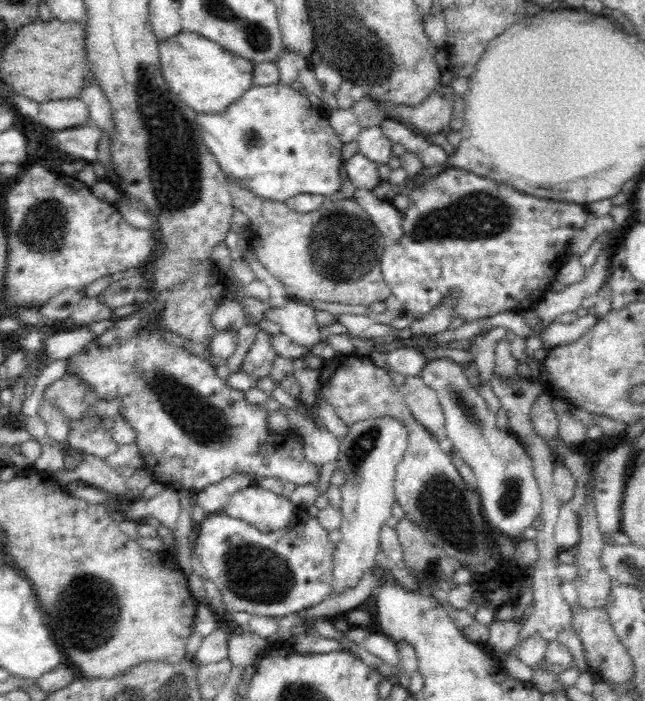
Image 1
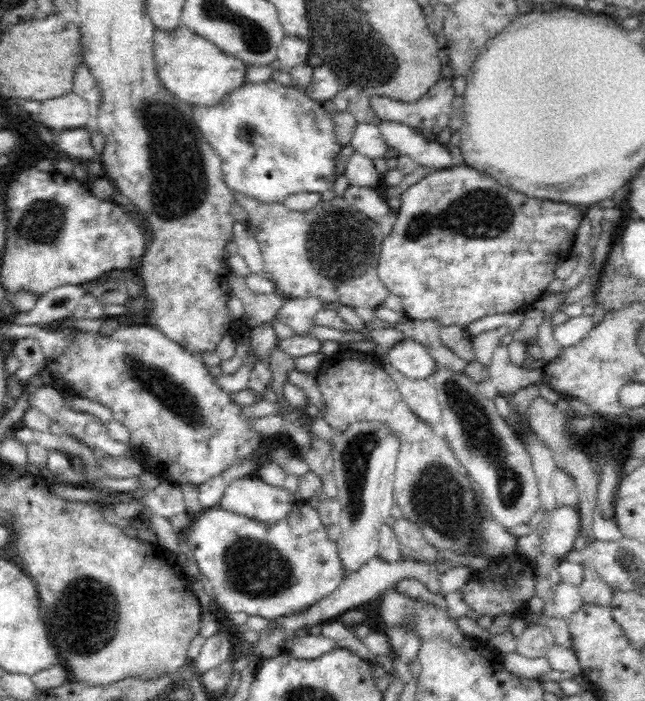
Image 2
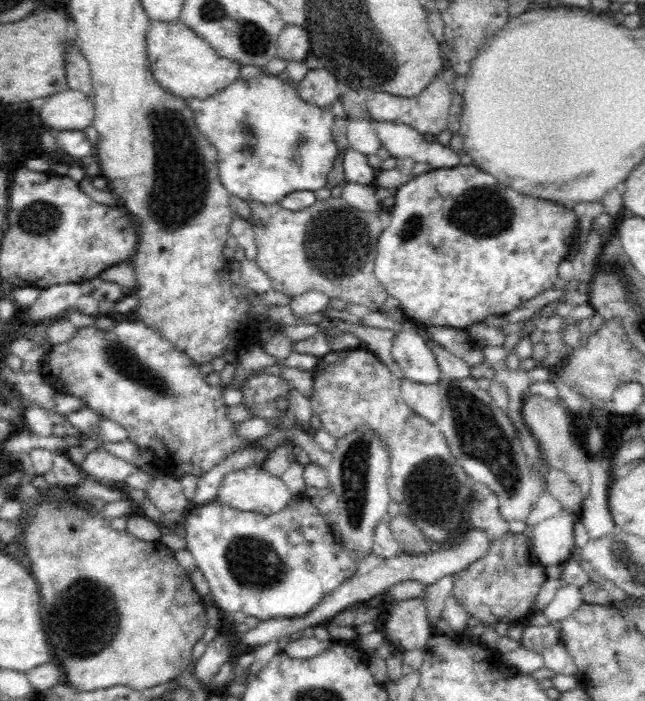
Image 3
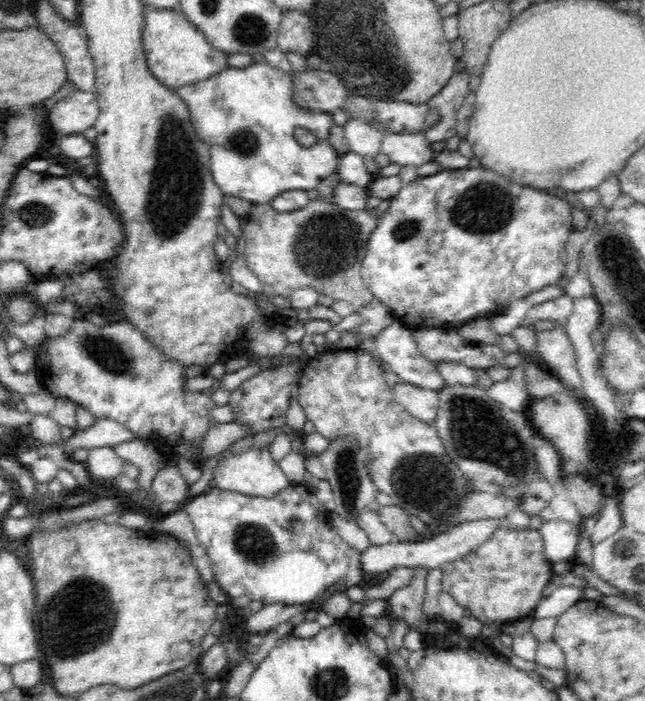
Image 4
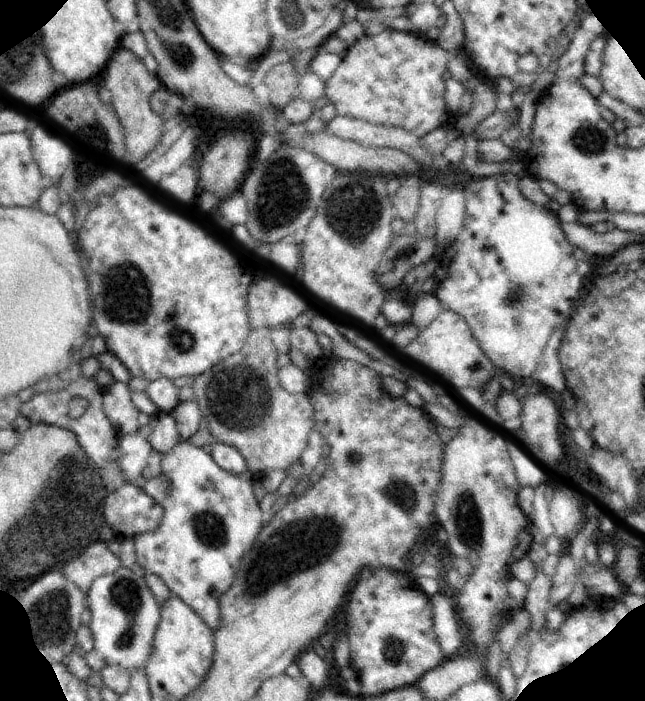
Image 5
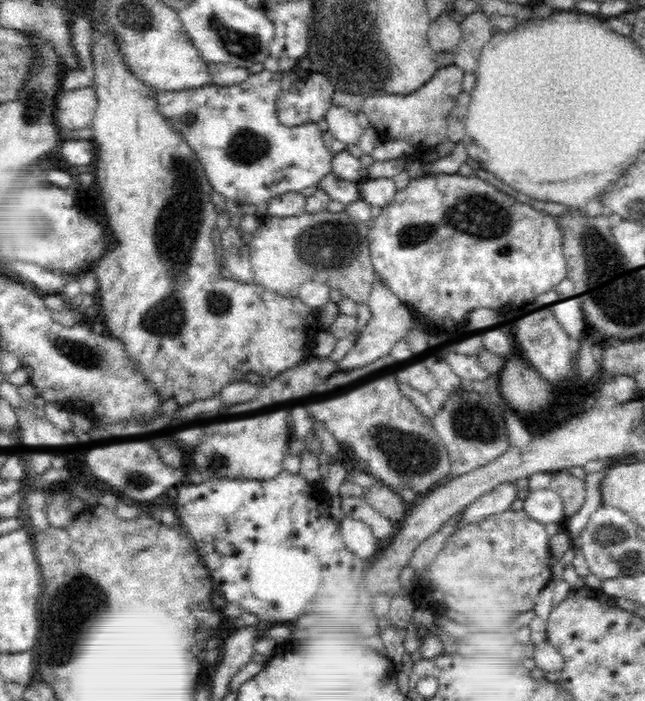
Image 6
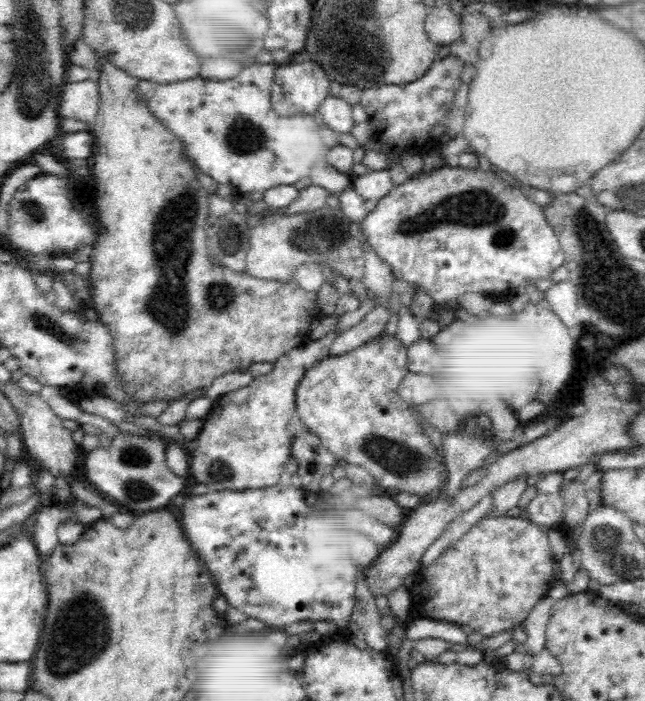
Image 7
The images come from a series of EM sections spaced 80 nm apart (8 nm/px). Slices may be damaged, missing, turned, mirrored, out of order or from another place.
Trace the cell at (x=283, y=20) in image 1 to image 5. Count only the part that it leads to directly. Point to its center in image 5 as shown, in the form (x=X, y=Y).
(x=41, y=629)

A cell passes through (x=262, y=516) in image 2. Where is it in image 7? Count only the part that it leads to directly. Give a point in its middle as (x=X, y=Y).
(x=245, y=444)

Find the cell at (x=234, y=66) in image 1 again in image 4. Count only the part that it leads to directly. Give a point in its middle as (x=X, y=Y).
(x=176, y=52)

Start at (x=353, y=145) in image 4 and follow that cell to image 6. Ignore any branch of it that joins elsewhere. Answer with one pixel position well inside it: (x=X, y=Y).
(x=343, y=123)

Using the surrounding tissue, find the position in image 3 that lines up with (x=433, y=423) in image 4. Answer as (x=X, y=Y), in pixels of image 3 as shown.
(x=437, y=422)

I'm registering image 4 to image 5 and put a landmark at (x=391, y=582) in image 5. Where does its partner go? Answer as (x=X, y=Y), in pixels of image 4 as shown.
(x=88, y=250)

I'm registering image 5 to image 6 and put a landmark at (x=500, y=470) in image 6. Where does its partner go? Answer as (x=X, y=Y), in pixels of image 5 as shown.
(x=305, y=145)

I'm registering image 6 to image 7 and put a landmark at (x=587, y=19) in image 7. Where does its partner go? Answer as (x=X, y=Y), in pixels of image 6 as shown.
(x=589, y=27)

